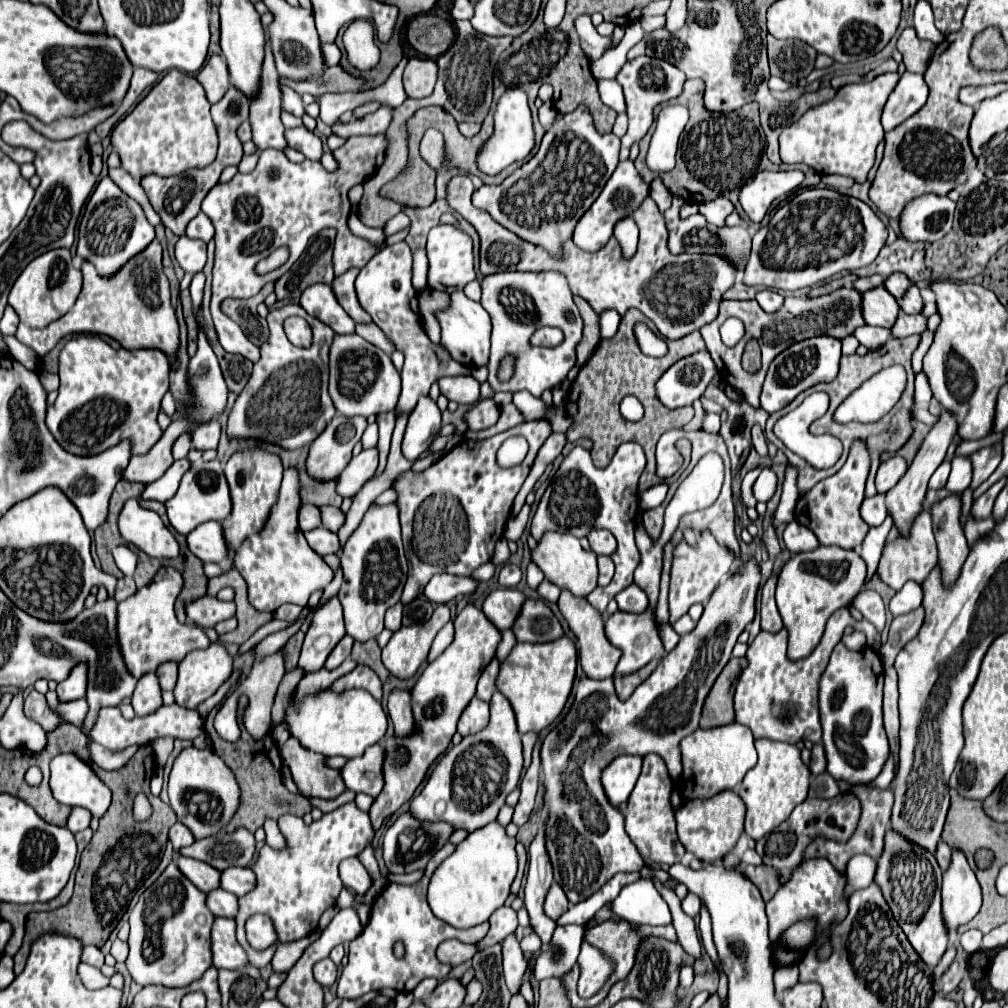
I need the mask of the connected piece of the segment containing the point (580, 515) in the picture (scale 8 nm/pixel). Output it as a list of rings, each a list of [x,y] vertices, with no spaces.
[[[635,442],[621,444],[607,468],[593,466],[589,452],[581,446],[575,446],[569,452],[569,456],[561,462],[553,480],[549,482],[543,498],[539,500],[537,512],[531,520],[531,536],[535,540],[541,540],[545,532],[567,532],[571,536],[585,538],[589,534],[589,528],[607,528],[615,536],[617,540],[617,550],[613,554],[615,576],[609,586],[595,588],[591,596],[587,596],[589,604],[599,612],[605,612],[609,600],[613,600],[615,594],[633,584],[633,572],[639,564],[639,552],[633,538],[635,516],[639,510],[637,480],[643,468],[645,468],[645,454],[643,448]]]

